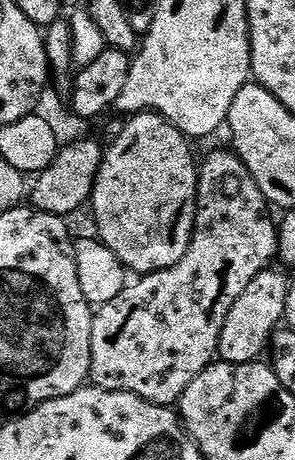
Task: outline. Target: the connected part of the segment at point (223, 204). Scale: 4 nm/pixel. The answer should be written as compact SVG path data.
M226 150L211 151L204 159L202 156L201 162L198 164L199 192L195 198L195 232L185 257L181 257L181 261L177 261L177 265L173 265L169 269L154 271L151 275L144 275L128 282L127 288L117 297L113 297L113 301L109 301L94 312L91 320L91 374L89 376L90 382L94 386L106 391L128 391L150 403L156 403L158 399L167 399L172 405L178 404L185 389L189 389L189 385L193 385L193 381L206 367L210 367L212 363L216 362L221 329L225 325L225 317L229 317L229 309L233 309L237 297L241 297L241 293L245 293L245 289L249 289L249 281L253 281L253 277L268 270L270 263L267 262L276 258L279 248L279 233L276 220L271 220L270 213L272 214L272 212L269 210L267 198L261 193L257 181L253 181L253 173L249 173L249 169L245 169L245 165L234 150Z

